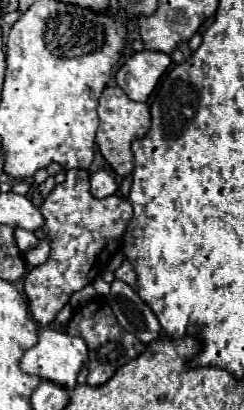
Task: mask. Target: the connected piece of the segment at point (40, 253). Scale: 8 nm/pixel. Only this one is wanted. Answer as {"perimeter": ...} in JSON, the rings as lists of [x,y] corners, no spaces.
{"perimeter":[[[35,232],[35,236],[37,236],[37,246],[31,248],[31,250],[27,250],[27,252],[23,252],[23,258],[25,258],[25,262],[27,262],[29,266],[39,266],[39,264],[43,264],[43,262],[47,260],[47,256],[49,256],[49,244],[47,244],[47,240],[41,238],[39,232]]]}

